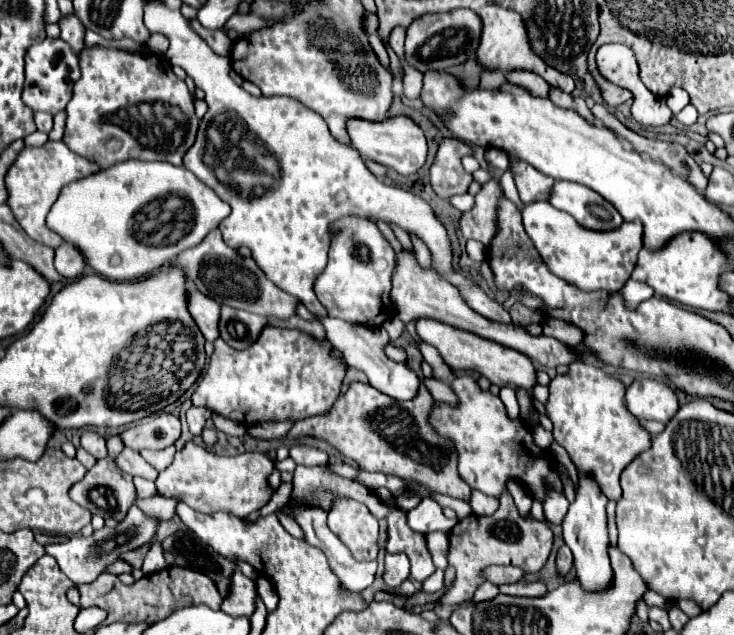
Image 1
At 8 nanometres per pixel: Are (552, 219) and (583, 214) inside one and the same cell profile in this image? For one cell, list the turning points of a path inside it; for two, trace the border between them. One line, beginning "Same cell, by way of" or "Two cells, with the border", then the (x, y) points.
Two cells, with the border (548, 201), (556, 210), (570, 214), (584, 228), (608, 231), (619, 228), (623, 221)

